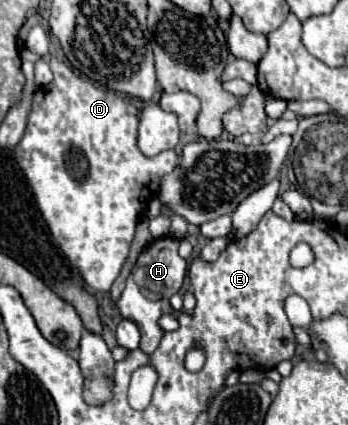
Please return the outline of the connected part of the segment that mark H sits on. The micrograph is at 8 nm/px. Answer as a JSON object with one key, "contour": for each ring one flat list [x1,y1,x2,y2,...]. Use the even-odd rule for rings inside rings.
{"contour":[[164,237,164,239,152,241,138,257,136,267,132,269,126,281,126,289,118,299,118,309,122,317,132,319,140,327,140,333,142,333,140,349,146,355,152,355,160,345,160,339,164,337,164,329,158,325,158,321,162,315,172,315,174,309,170,305,170,297,180,291,188,273,188,261,180,257,178,247,180,247,180,239,176,237]]}

